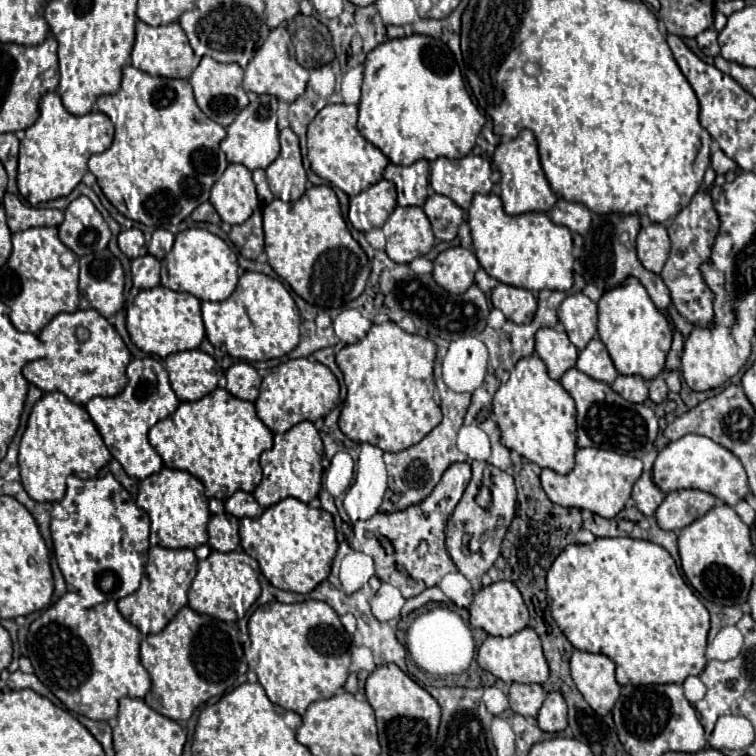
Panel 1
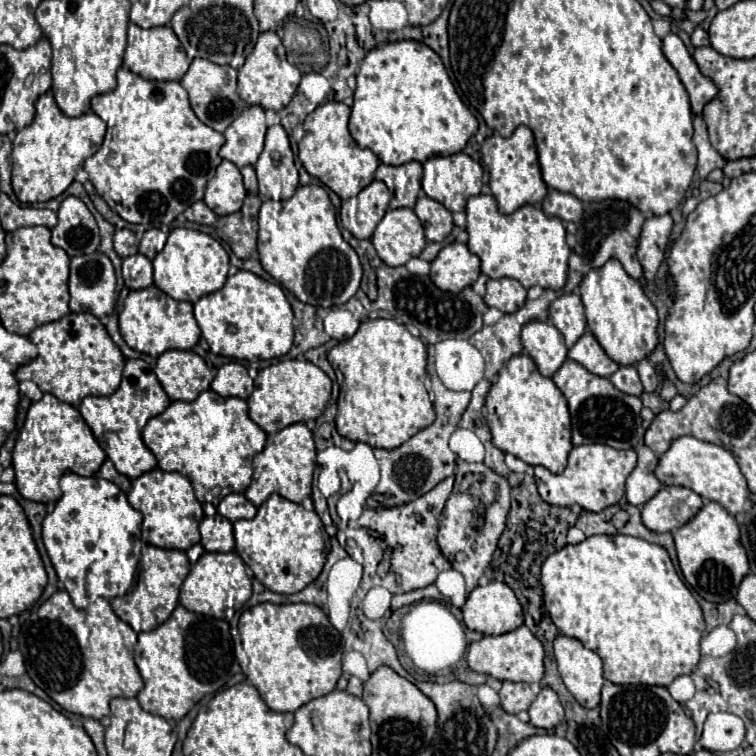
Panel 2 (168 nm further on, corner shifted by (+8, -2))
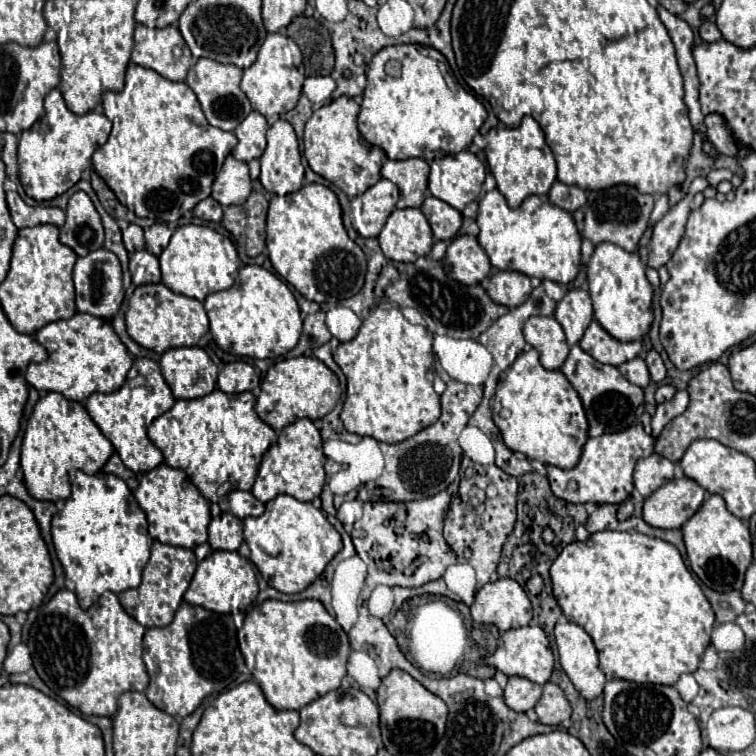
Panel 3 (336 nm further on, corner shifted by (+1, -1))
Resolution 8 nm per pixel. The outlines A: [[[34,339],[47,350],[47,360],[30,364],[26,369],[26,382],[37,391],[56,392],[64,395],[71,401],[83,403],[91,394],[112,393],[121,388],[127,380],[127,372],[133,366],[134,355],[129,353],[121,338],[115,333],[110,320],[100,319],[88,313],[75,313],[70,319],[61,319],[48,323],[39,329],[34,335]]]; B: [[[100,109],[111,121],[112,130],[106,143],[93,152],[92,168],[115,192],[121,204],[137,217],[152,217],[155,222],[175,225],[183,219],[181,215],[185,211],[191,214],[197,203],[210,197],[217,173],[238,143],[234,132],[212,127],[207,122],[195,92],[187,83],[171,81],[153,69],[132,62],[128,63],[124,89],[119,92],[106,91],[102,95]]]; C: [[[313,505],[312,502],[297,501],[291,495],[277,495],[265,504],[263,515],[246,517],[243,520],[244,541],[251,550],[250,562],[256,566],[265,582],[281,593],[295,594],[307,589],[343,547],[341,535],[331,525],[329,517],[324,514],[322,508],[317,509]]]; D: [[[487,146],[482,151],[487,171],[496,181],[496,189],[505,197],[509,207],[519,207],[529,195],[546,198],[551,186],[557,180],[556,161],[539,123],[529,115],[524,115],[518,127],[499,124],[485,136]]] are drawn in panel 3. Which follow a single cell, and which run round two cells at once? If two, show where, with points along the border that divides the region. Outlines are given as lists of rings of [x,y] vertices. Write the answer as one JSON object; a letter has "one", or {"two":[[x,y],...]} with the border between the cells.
{"A":"one","B":"one","C":"one","D":"one"}

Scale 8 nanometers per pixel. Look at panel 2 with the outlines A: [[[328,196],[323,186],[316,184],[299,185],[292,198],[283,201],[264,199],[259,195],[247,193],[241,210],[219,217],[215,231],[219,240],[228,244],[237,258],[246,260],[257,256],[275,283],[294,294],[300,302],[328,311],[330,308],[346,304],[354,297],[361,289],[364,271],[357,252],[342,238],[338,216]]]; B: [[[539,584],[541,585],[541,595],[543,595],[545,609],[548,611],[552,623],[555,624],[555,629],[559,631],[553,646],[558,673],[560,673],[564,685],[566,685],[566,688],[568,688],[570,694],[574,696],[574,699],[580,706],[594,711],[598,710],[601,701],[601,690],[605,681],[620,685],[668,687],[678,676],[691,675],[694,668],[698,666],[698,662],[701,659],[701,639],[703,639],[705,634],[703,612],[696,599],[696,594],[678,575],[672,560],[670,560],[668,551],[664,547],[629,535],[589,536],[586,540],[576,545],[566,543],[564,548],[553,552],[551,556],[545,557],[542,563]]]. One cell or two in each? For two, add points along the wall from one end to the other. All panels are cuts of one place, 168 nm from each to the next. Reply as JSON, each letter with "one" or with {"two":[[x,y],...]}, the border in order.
{"A":{"two":[[264,199],[258,210],[257,255]]},"B":{"two":[[559,635],[575,637],[591,649],[601,660],[602,677],[605,680]]}}

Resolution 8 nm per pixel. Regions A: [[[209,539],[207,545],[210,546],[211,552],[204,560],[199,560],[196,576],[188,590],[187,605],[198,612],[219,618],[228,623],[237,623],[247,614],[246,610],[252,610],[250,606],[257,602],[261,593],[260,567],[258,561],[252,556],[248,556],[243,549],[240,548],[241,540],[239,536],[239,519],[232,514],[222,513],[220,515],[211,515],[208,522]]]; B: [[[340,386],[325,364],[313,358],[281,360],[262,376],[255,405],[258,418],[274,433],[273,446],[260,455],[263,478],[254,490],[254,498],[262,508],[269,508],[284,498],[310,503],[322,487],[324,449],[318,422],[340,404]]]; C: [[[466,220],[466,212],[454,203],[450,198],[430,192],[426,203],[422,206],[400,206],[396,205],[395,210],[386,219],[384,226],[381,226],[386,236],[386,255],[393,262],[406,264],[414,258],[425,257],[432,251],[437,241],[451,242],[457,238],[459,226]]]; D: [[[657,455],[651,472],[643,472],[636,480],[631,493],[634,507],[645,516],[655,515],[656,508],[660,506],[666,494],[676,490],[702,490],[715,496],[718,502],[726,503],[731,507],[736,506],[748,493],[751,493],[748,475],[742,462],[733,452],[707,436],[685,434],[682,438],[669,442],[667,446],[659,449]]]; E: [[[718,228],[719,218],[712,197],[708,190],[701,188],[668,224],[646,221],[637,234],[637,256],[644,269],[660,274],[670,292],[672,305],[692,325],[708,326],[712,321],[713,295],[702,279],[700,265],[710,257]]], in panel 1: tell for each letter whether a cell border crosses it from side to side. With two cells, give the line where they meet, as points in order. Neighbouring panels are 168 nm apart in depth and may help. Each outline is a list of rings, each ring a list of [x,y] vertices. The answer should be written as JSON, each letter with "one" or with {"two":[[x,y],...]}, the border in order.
{"A":{"two":[[239,548],[231,551],[211,549]]},"B":{"two":[[316,424],[306,420],[300,421],[284,431],[274,433]]},"C":{"two":[[421,206],[429,223],[437,240]]},"D":{"two":[[651,472],[652,481],[665,494]]},"E":{"two":[[667,224],[666,229],[670,240],[670,248],[660,274]]}}

